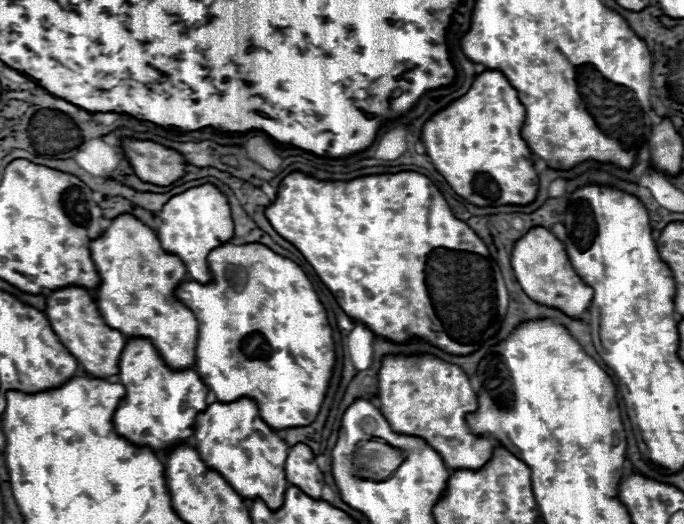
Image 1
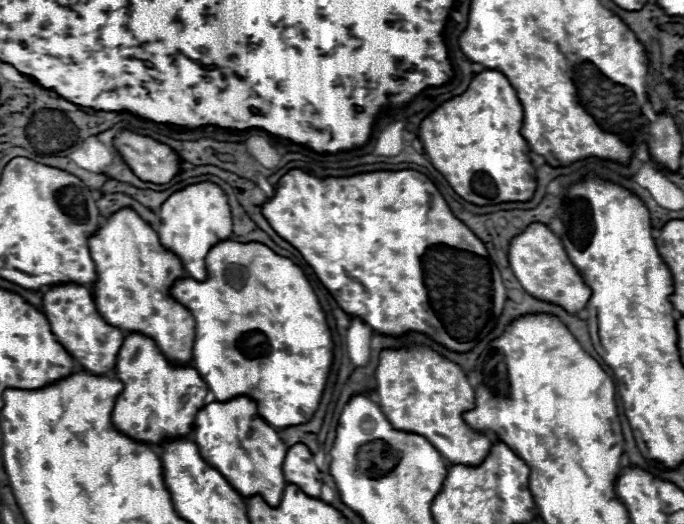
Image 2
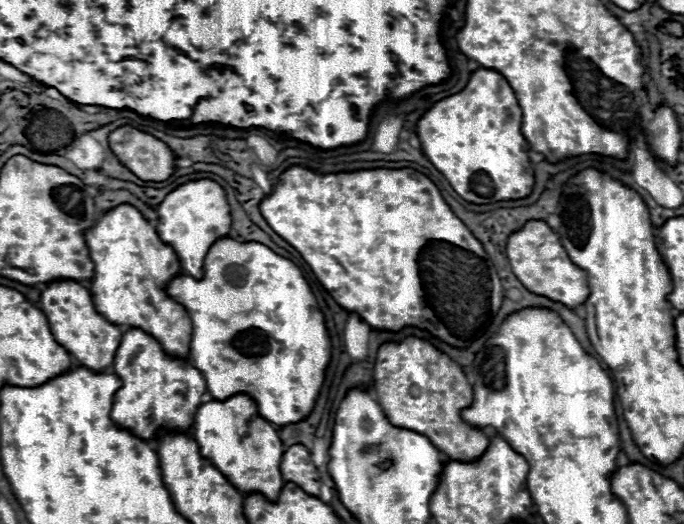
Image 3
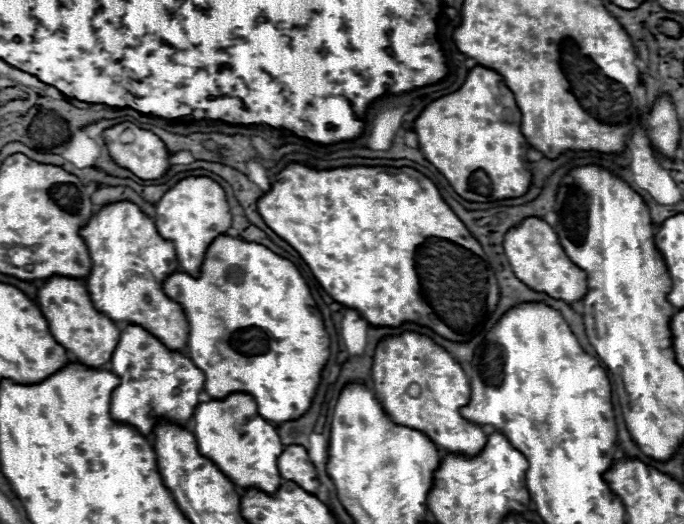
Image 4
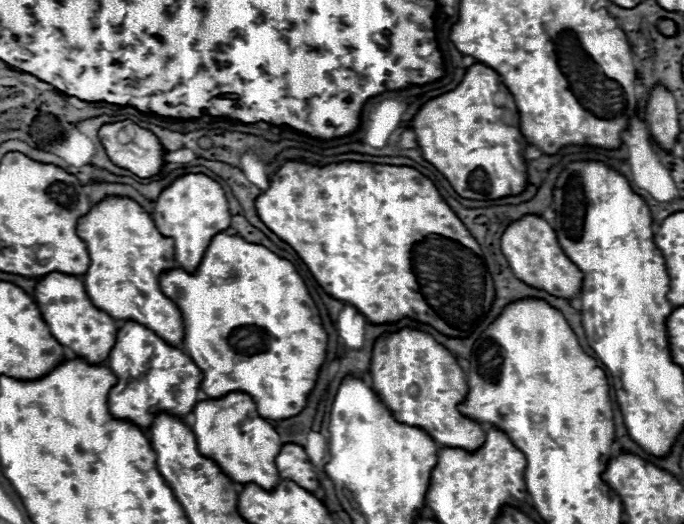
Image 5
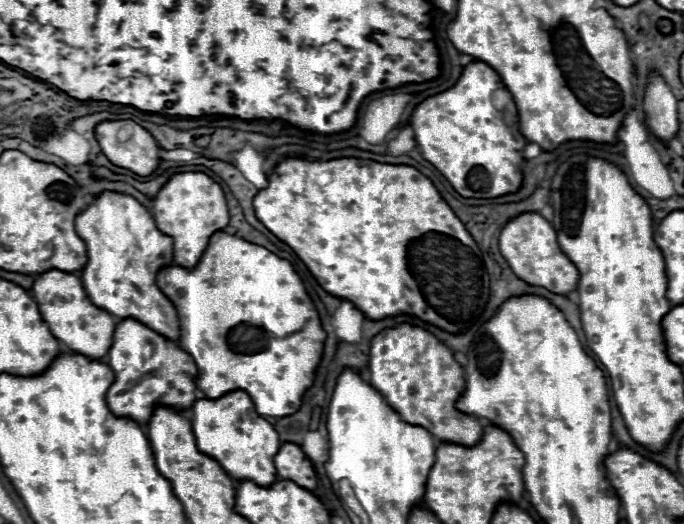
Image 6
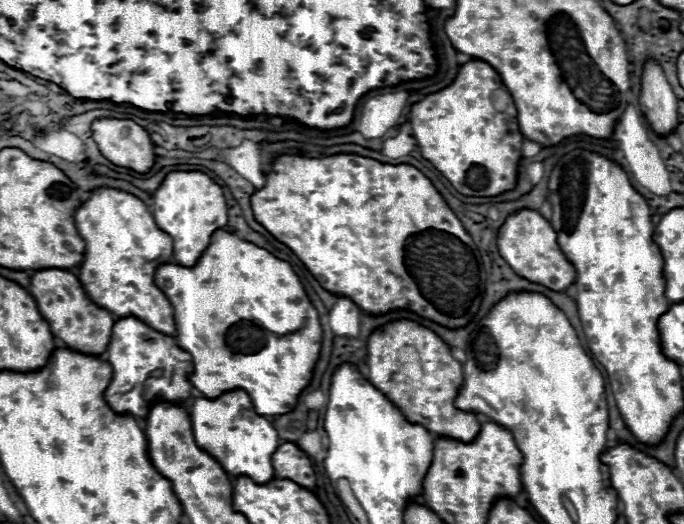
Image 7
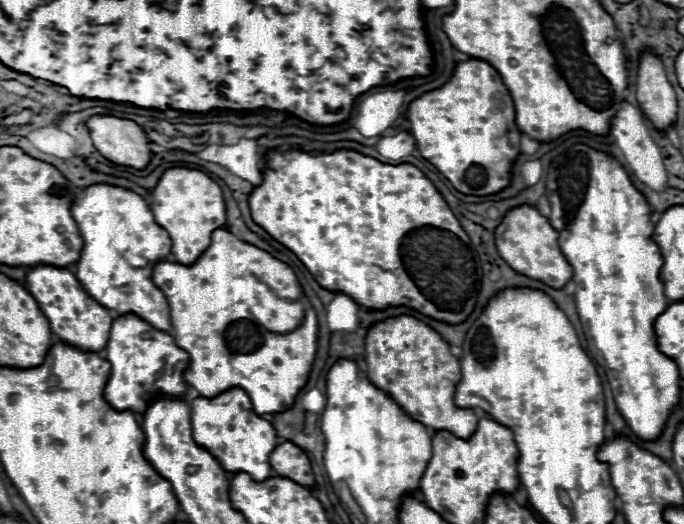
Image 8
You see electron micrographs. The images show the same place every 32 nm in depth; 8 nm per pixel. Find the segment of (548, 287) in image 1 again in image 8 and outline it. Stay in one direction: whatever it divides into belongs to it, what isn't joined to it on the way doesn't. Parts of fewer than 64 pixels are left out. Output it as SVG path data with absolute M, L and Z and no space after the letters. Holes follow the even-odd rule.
M520 206L506 214L502 224L496 228L496 248L518 274L532 280L540 280L552 288L562 288L572 280L572 266L564 260L564 254L558 248L558 232L548 224L548 218L532 206Z

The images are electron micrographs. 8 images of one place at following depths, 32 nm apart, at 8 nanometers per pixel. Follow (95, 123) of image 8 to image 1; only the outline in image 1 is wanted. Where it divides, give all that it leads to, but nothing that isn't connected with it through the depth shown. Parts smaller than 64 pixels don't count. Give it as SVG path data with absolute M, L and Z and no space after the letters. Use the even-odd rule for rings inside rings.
M124 140L126 158L140 180L168 186L186 174L186 158L162 144L150 140Z

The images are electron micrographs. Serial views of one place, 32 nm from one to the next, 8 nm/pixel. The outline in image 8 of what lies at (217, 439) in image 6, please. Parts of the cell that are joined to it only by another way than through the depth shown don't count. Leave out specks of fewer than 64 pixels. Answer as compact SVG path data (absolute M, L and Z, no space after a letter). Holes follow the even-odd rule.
M232 388L212 400L204 400L202 396L192 400L190 420L194 442L206 448L222 464L226 472L230 474L246 472L256 482L264 482L270 478L272 474L270 454L278 446L278 434L268 420L252 412L252 402L244 390Z

